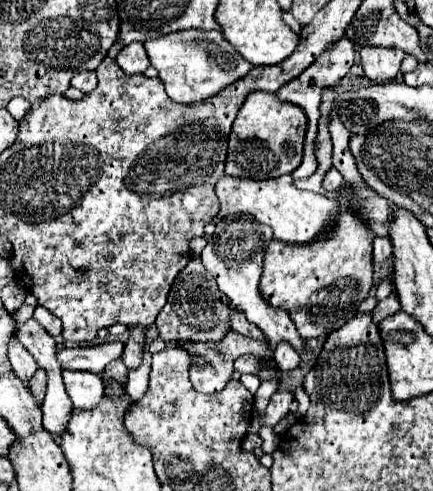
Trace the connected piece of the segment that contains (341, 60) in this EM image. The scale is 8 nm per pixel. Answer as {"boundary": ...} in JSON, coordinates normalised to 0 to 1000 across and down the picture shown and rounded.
{"boundary":[[[788,77],[764,102],[751,102],[732,126],[723,126],[691,159],[672,163],[663,175],[649,175],[649,183],[635,187],[635,196],[654,208],[667,208],[667,212],[681,212],[681,216],[695,216],[695,224],[704,228],[709,236],[709,273],[704,273],[704,314],[700,314],[700,330],[695,338],[677,350],[677,363],[714,363],[727,346],[732,346],[732,318],[727,318],[727,281],[732,281],[732,257],[737,257],[737,240],[741,240],[741,228],[737,228],[737,212],[741,212],[741,191],[751,179],[764,179],[774,175],[792,155],[806,151],[811,134],[815,134],[815,114],[820,114],[820,102],[824,102],[824,90],[815,90],[806,77]]]}

